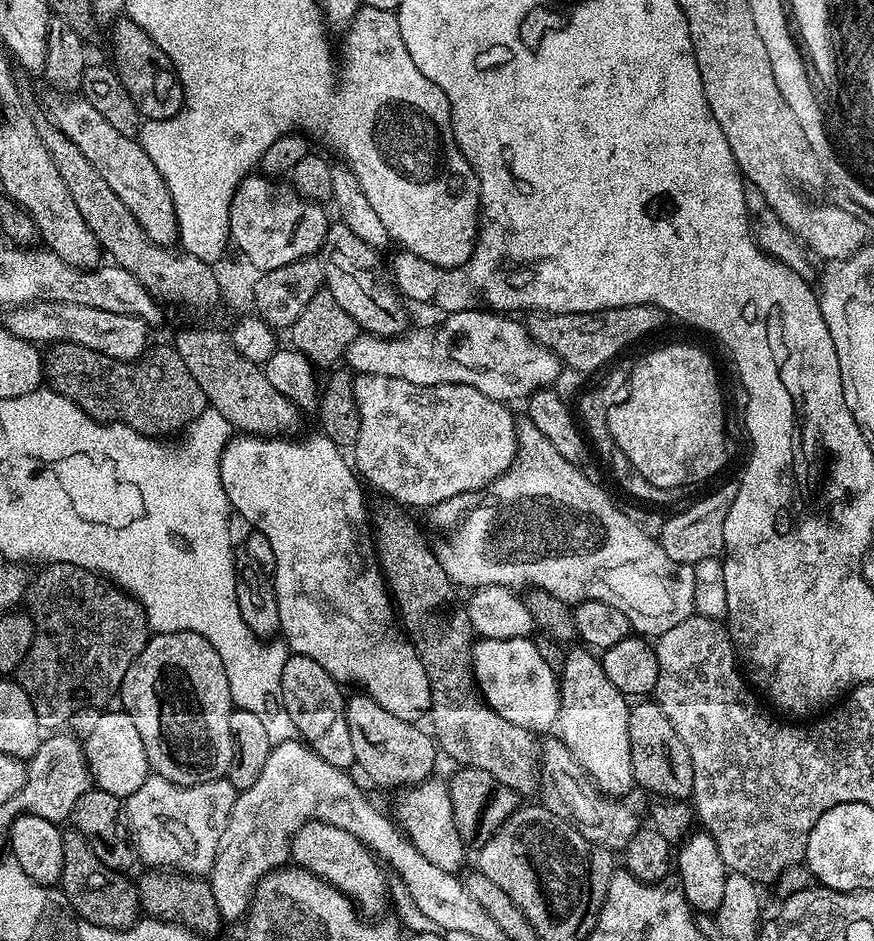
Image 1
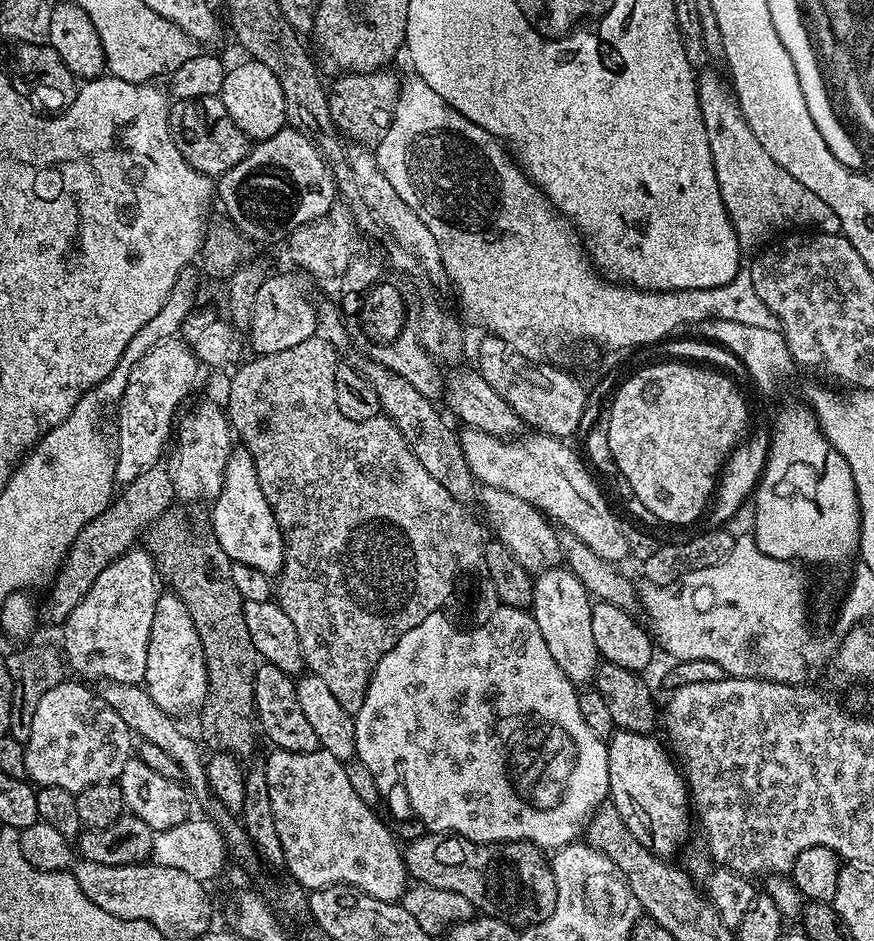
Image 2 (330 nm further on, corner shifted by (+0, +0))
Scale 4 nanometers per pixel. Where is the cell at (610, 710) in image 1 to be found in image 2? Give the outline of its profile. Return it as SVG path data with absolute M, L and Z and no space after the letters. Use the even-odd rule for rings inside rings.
M567 567L547 568L535 577L532 617L538 622L538 630L542 630L542 638L554 662L558 662L562 674L577 686L591 685L602 663L598 646L594 646L594 626L590 623L593 603L593 597Z

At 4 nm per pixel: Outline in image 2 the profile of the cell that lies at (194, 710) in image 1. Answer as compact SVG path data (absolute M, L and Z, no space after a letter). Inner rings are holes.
M171 590L161 591L156 600L142 684L150 698L169 714L195 713L206 698L208 679L202 638L198 638L194 618L190 618L190 610L186 610L186 602L182 602L182 598L178 598Z

